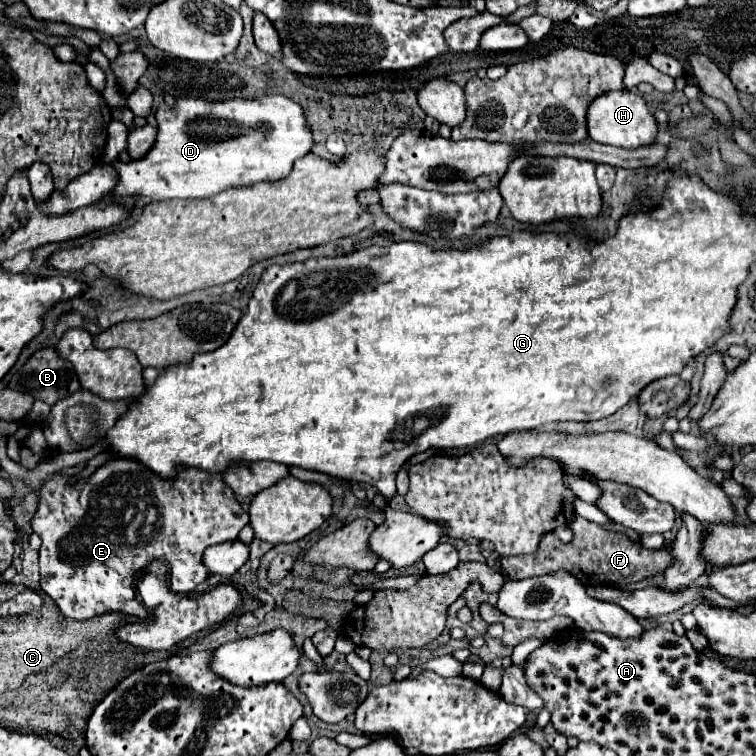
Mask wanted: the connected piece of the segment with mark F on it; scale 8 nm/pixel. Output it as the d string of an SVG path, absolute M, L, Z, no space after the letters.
M580 515L574 517L570 529L574 535L570 543L562 543L554 533L546 533L546 537L540 539L536 553L502 557L502 573L508 579L516 581L534 575L566 571L580 579L582 585L622 587L628 583L638 583L650 575L662 573L668 565L672 565L672 543L666 543L662 549L644 549L640 543L628 539L624 533L608 531L602 525L596 525Z

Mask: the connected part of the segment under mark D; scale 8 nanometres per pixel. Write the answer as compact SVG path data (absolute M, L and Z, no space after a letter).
M284 95L228 101L184 97L174 109L162 103L156 119L158 139L150 153L140 161L116 163L120 183L112 195L134 195L138 207L148 201L214 197L230 187L282 179L292 171L294 161L308 155L314 145L302 107Z

